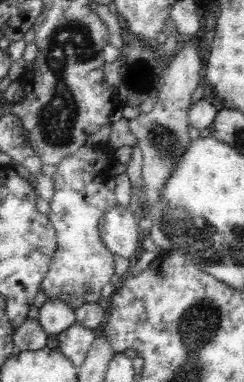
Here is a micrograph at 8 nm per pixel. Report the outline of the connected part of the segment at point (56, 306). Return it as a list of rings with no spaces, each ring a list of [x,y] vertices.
[[[48,298],[40,309],[38,318],[50,335],[62,335],[78,322],[76,308],[64,299]]]

